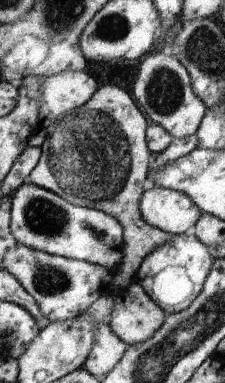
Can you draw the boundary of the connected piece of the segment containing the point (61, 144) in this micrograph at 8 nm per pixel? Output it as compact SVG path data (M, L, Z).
M103 85L86 105L63 115L51 126L47 134L47 147L43 147L41 163L31 173L31 181L35 185L49 189L71 204L102 210L114 216L125 227L125 263L115 274L114 288L124 288L133 283L143 261L175 237L170 232L151 226L142 217L141 201L149 187L149 173L153 164L148 130L147 119L131 95L117 85Z

